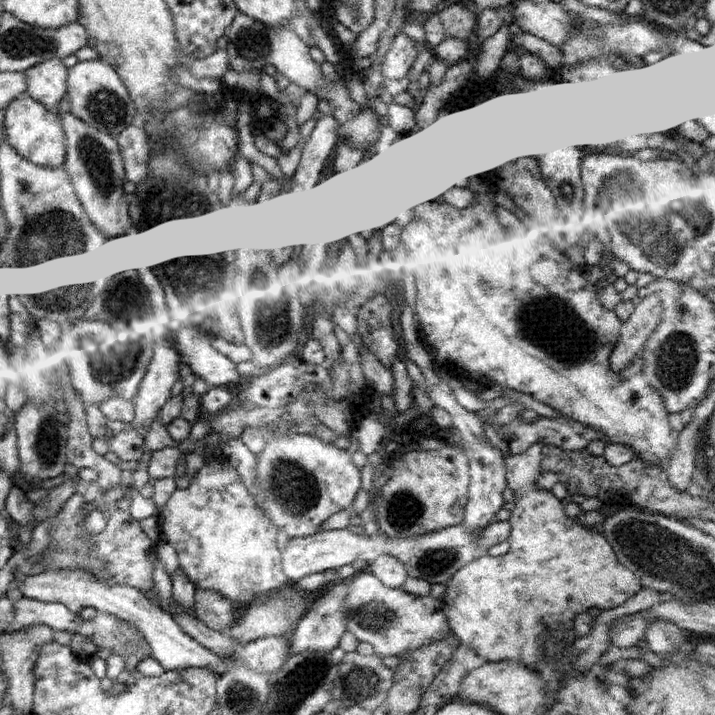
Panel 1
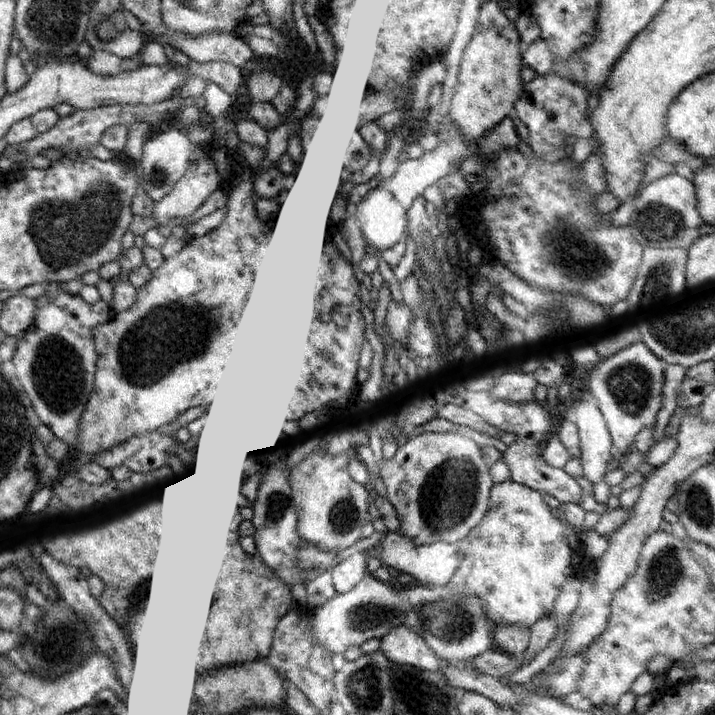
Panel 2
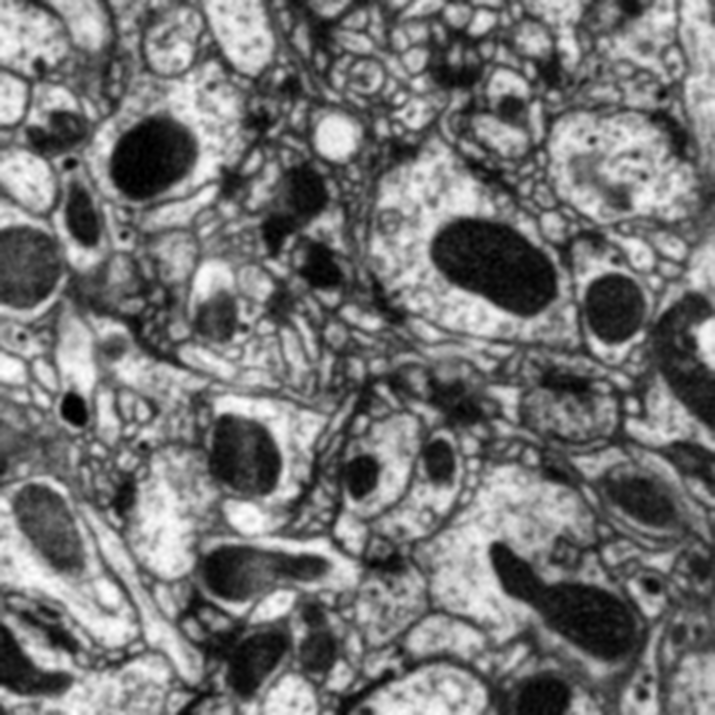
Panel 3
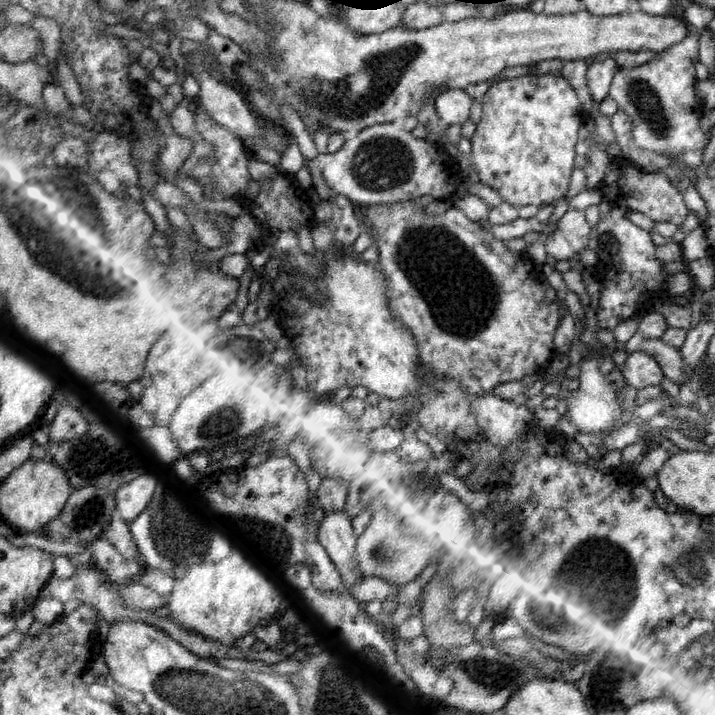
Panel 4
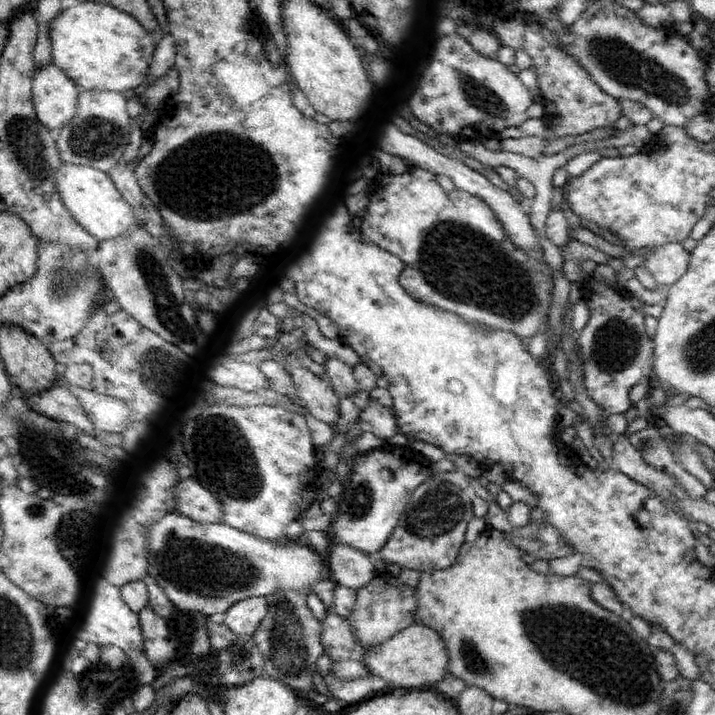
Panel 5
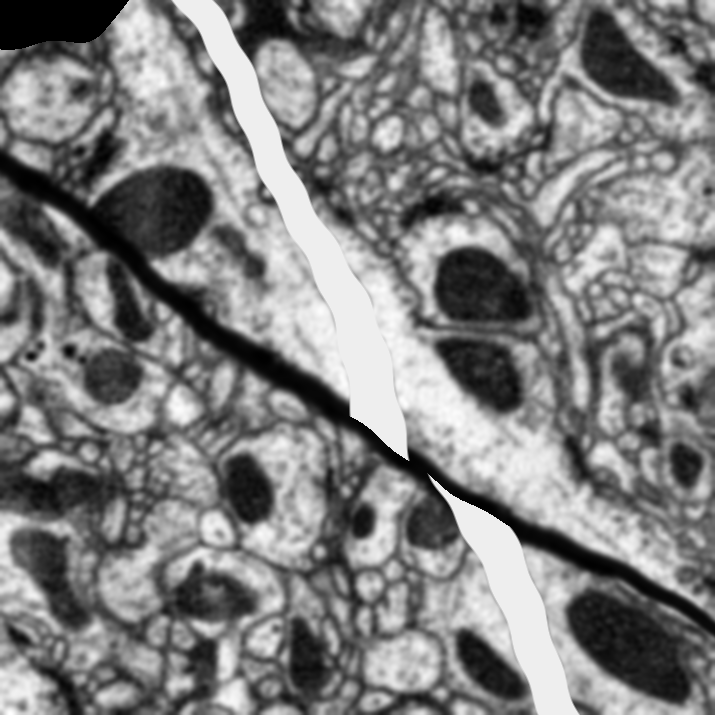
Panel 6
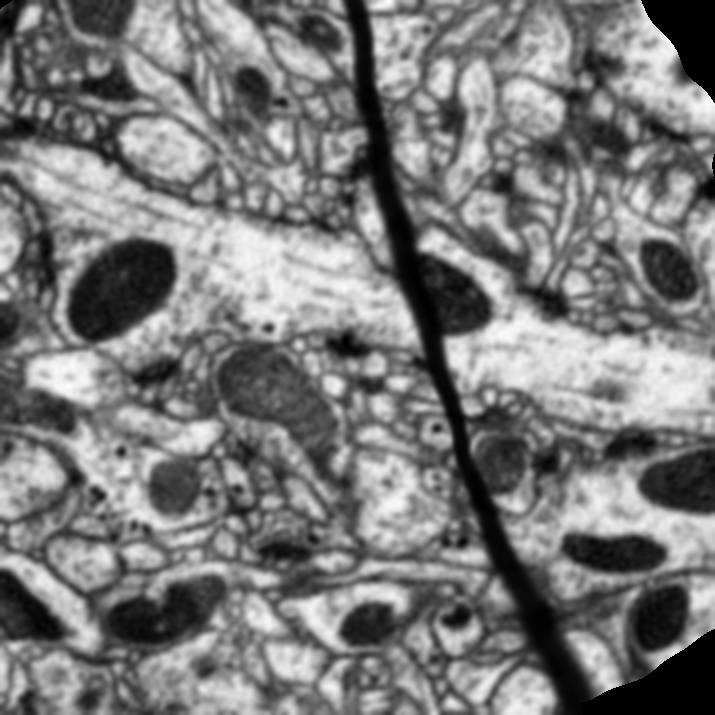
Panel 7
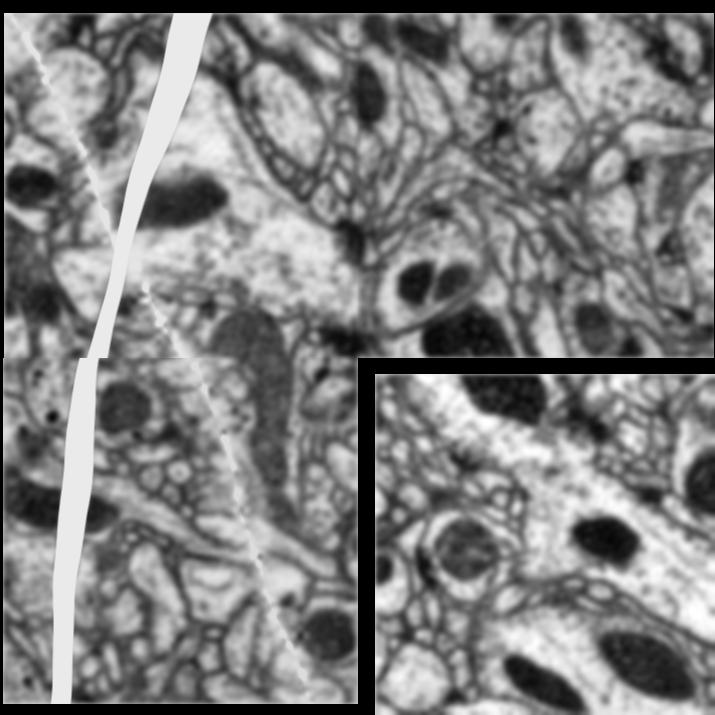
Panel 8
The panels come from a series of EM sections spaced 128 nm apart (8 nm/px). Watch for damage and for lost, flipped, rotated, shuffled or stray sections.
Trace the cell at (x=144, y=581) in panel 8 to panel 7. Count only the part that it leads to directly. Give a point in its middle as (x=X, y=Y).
(x=259, y=615)

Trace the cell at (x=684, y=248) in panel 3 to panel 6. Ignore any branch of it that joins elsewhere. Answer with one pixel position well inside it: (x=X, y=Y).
(x=659, y=270)

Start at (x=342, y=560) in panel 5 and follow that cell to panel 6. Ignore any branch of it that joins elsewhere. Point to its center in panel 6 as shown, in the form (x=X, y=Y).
(x=368, y=587)

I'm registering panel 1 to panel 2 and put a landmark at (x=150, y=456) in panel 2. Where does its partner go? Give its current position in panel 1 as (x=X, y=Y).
(x=566, y=435)

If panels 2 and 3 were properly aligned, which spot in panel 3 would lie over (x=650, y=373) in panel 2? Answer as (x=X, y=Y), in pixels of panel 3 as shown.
(x=56, y=325)

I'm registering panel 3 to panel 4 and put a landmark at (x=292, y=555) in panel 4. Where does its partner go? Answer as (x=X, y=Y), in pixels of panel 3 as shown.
(x=223, y=419)

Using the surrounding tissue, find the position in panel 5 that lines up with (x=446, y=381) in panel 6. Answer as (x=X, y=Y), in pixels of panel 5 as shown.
(x=430, y=352)

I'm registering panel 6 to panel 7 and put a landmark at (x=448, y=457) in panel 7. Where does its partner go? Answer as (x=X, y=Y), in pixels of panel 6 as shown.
(x=354, y=483)

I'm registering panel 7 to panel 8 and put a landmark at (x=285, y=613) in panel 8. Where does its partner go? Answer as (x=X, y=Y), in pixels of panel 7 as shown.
(x=444, y=608)

